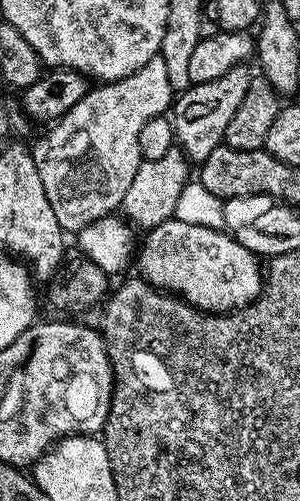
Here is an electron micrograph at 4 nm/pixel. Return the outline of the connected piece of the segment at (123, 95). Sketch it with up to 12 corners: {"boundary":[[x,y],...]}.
{"boundary":[[166,60],[93,85],[30,149],[60,229],[119,211]]}

